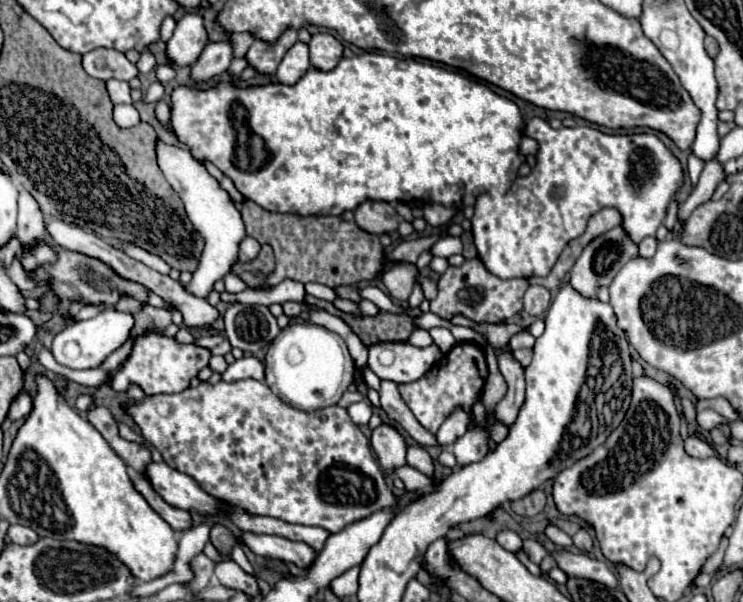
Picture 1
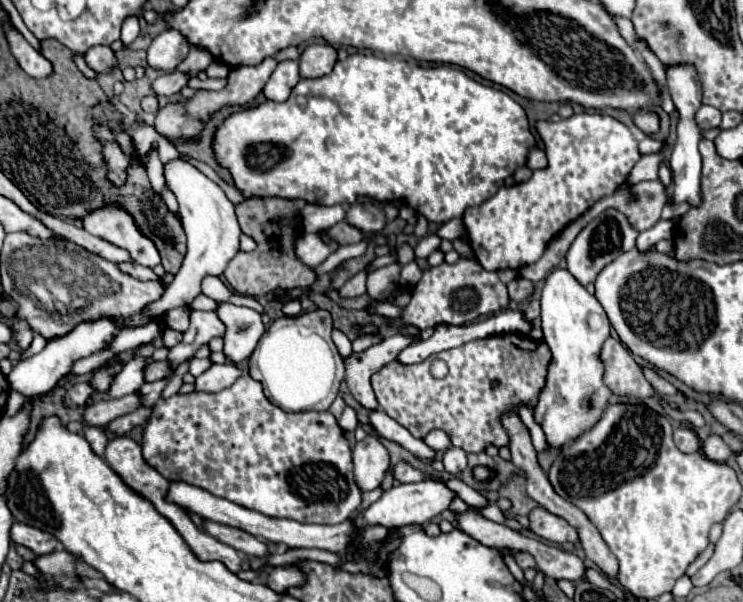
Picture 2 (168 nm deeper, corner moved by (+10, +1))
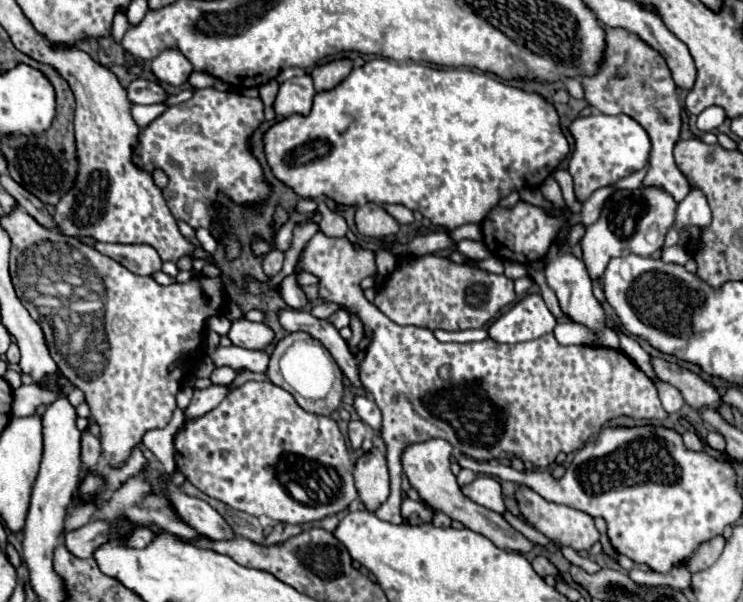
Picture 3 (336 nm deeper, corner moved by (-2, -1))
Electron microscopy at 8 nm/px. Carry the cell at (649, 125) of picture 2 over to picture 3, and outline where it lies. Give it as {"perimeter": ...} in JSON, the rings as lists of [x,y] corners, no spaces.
{"perimeter":[[[602,27],[606,31],[606,47],[594,77],[582,77],[584,99],[600,113],[624,113],[646,129],[652,141],[652,153],[644,185],[664,185],[664,189],[668,189],[668,193],[672,193],[672,197],[676,197],[680,203],[690,193],[690,183],[672,157],[672,149],[680,137],[682,127],[682,105],[678,99],[676,83],[672,79],[672,71],[668,69],[664,57],[648,43],[644,43],[636,33],[622,27]]]}

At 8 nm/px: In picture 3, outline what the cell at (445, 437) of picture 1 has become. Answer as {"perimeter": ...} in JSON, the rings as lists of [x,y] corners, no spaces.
{"perimeter":[[[428,439],[422,443],[410,443],[404,447],[402,457],[400,457],[402,473],[406,475],[410,485],[420,493],[420,497],[432,509],[444,511],[450,519],[456,519],[464,527],[488,537],[500,549],[510,549],[510,551],[518,551],[518,553],[530,551],[534,545],[522,533],[518,533],[514,527],[510,527],[504,517],[500,517],[498,513],[492,513],[490,509],[484,509],[482,505],[474,503],[472,499],[468,499],[462,493],[460,485],[456,483],[454,473],[450,471],[450,453],[452,453],[452,445],[444,439]]]}

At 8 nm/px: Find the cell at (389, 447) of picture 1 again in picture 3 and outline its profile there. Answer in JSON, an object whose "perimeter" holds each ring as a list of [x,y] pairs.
{"perimeter":[[[374,447],[370,453],[362,455],[356,461],[354,483],[358,499],[364,503],[366,511],[376,511],[388,499],[388,465],[384,453],[378,447]]]}

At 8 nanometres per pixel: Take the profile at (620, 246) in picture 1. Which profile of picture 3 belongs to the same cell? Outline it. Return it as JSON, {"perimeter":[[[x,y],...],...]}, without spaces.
{"perimeter":[[[638,187],[638,189],[622,189],[612,193],[598,217],[596,223],[586,227],[586,233],[582,237],[582,251],[584,251],[584,263],[592,279],[602,277],[608,261],[612,257],[622,255],[642,255],[648,257],[656,249],[662,249],[664,237],[668,229],[674,225],[674,213],[678,203],[674,197],[662,189],[662,187]]]}

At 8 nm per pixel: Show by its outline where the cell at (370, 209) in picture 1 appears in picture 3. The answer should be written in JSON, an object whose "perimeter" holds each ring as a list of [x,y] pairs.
{"perimeter":[[[366,203],[356,209],[356,227],[362,235],[368,237],[388,237],[396,235],[400,225],[394,217],[390,217],[380,205]]]}

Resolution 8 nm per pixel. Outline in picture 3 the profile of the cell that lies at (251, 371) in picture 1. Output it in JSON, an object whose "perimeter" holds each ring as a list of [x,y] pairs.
{"perimeter":[[[210,385],[208,389],[194,389],[194,397],[190,405],[184,409],[184,423],[196,421],[210,413],[226,395],[230,393],[228,387],[222,385]]]}

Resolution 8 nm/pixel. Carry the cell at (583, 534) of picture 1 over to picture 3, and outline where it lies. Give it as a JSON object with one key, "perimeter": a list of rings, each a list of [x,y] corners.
{"perimeter":[[[520,485],[518,491],[516,491],[516,501],[518,501],[518,507],[520,507],[520,513],[522,517],[526,519],[526,523],[530,523],[534,529],[538,529],[540,533],[544,533],[546,537],[554,539],[556,543],[560,545],[566,545],[566,547],[572,547],[574,551],[588,551],[598,539],[600,539],[600,533],[594,525],[594,519],[580,511],[580,509],[574,509],[574,507],[568,507],[568,505],[558,505],[558,503],[552,503],[552,501],[546,501],[544,497],[540,497],[534,489],[526,487],[526,485]]]}

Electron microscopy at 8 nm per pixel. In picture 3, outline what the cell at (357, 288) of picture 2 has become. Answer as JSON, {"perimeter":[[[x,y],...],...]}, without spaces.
{"perimeter":[[[320,303],[320,305],[316,305],[316,307],[312,307],[312,315],[314,317],[318,317],[318,319],[328,319],[334,311],[338,311],[340,307],[338,305],[332,305],[332,303]]]}

